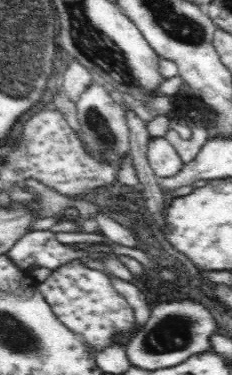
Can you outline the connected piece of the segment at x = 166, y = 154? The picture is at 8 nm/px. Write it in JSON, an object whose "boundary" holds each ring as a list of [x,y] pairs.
{"boundary":[[[151,136],[151,140],[147,142],[145,156],[149,166],[160,180],[174,176],[183,168],[183,161],[177,150],[165,137]]]}

